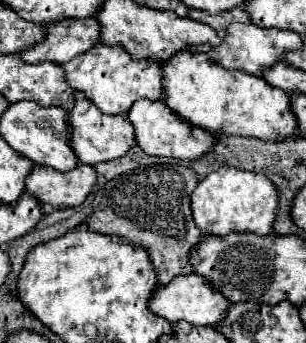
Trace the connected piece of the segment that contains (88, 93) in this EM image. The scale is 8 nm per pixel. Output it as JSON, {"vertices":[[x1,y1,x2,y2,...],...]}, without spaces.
{"vertices":[[97,43,91,51,85,51,83,55,63,63,67,83,85,93,85,97,95,103,103,113,107,115,127,115,131,105,137,99,151,99,151,101,163,101,163,71,159,63,147,61,135,61,123,51,123,47,107,47,103,43]]}

